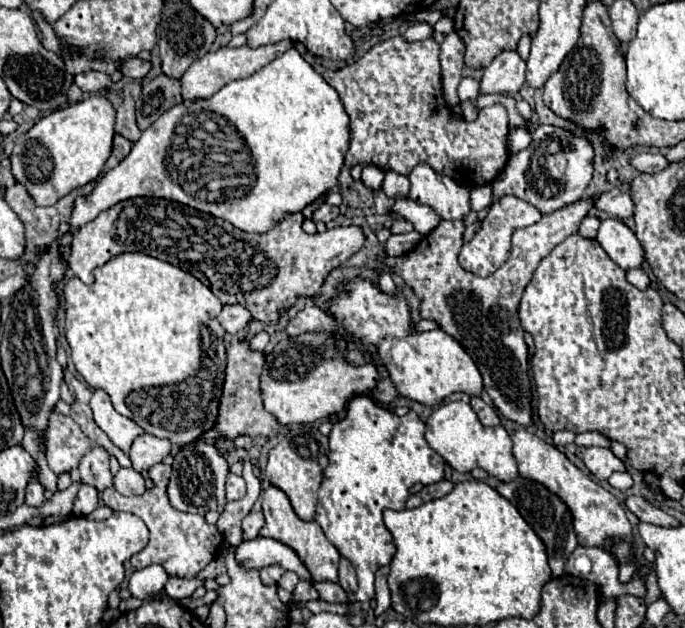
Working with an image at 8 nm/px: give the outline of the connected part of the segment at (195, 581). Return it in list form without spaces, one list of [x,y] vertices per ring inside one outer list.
[[[170,578],[164,586],[166,594],[174,600],[180,600],[180,598],[186,598],[186,596],[192,596],[192,592],[202,586],[202,580],[200,578],[190,578],[190,580],[184,580],[184,578]]]

